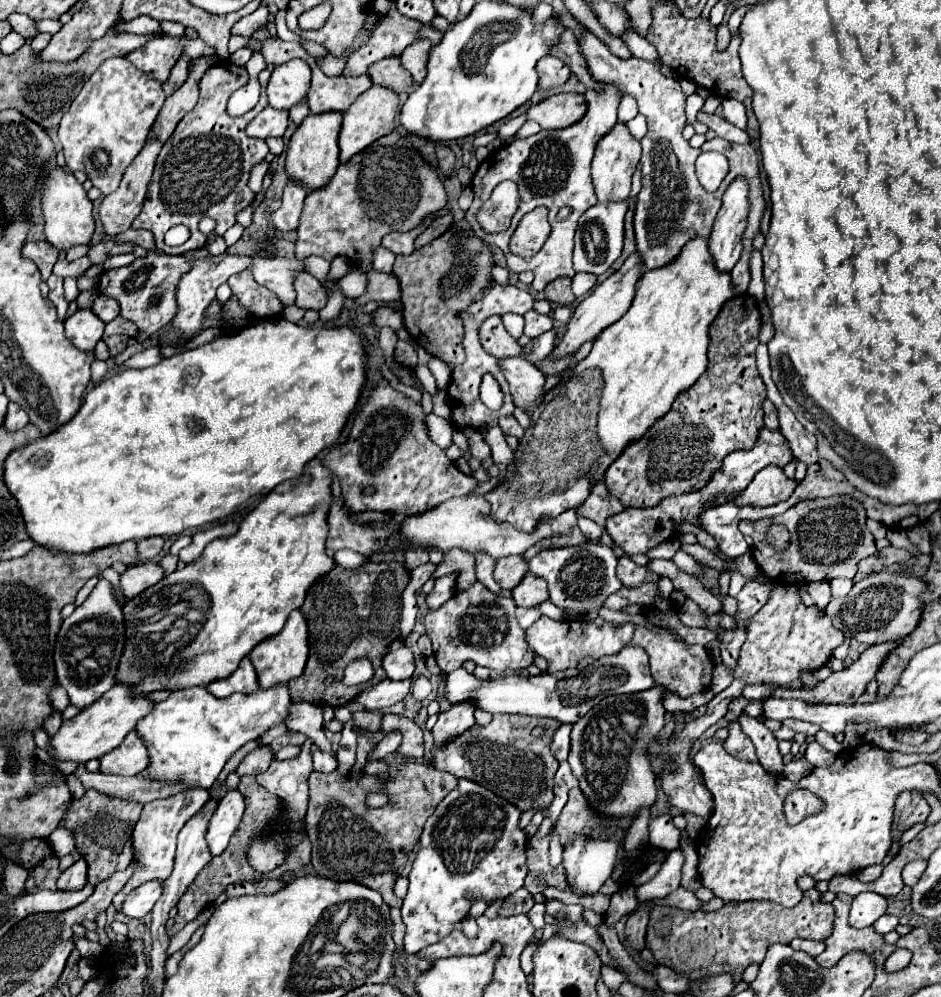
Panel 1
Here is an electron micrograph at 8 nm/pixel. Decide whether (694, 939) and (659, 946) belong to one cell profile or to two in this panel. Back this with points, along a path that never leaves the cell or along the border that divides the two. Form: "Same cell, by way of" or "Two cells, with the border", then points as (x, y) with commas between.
Same cell, by way of (676, 944)

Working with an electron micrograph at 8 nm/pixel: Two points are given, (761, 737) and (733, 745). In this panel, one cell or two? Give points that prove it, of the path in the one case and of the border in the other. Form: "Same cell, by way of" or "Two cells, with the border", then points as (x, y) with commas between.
Two cells, with the border (739, 721), (742, 730), (748, 735), (748, 738), (750, 738), (750, 740), (752, 740), (752, 742), (754, 743), (759, 763)

